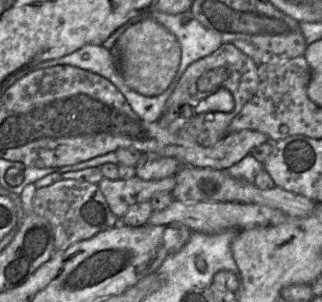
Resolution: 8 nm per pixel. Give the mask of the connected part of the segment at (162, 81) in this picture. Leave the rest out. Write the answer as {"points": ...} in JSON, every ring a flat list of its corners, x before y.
{"points":[[144,18,130,25,111,50,115,51,115,60,117,60,119,72,125,83,132,90,148,97,158,96,170,86,177,74,182,59,180,40,163,25,150,18]]}

